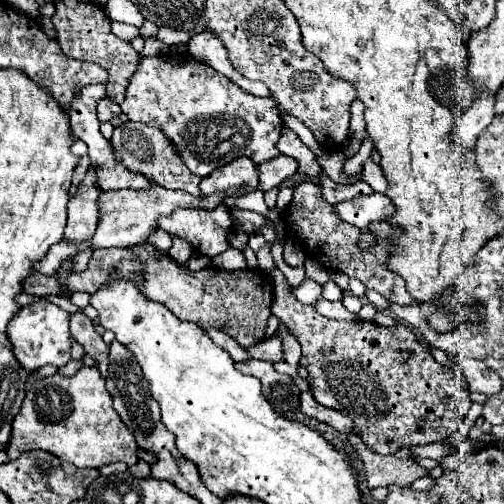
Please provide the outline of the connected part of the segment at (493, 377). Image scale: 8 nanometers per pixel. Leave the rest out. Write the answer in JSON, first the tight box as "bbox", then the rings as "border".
{"bbox":[457,357,503,397],"border":[[[459,357],[457,365],[465,373],[465,379],[469,383],[469,391],[477,391],[477,393],[491,397],[503,389],[501,377],[493,369],[487,369],[481,361],[467,361],[465,357]]]}

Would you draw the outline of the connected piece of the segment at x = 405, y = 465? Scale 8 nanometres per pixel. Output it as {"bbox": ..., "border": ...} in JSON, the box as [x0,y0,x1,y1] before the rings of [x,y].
{"bbox":[351,437,429,489],"border":[[[359,437],[351,439],[355,451],[365,463],[367,469],[367,483],[371,489],[375,487],[389,487],[389,485],[401,485],[407,487],[415,479],[429,475],[429,469],[421,467],[415,459],[399,459],[395,455],[379,455],[371,451]]]}

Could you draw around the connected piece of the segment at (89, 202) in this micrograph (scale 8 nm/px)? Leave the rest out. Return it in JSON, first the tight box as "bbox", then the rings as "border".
{"bbox":[65,167,103,243],"border":[[[91,167],[87,171],[79,191],[69,201],[69,219],[67,219],[67,227],[65,227],[65,239],[69,243],[83,243],[83,241],[89,241],[95,235],[97,221],[99,221],[99,195],[101,193],[103,193],[103,189],[97,181],[97,169]]]}

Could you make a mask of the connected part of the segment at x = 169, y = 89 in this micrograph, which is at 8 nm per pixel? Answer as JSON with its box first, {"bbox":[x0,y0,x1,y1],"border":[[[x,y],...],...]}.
{"bbox":[121,55,283,177],"border":[[[191,55],[141,57],[121,109],[129,121],[157,121],[177,145],[183,163],[199,177],[207,177],[217,167],[243,155],[257,165],[279,155],[275,143],[283,121],[275,111],[275,103],[269,97],[261,99],[245,93],[231,79]]]}

